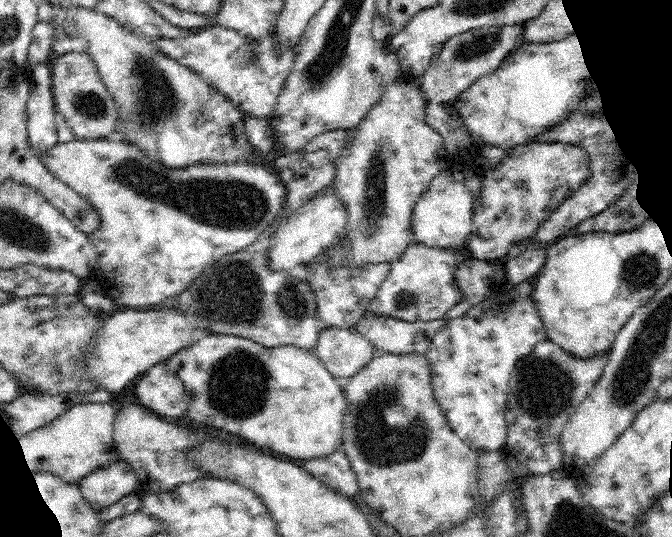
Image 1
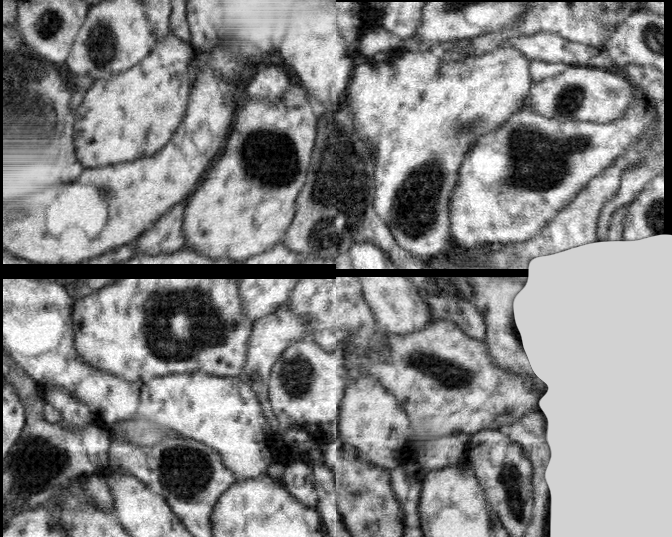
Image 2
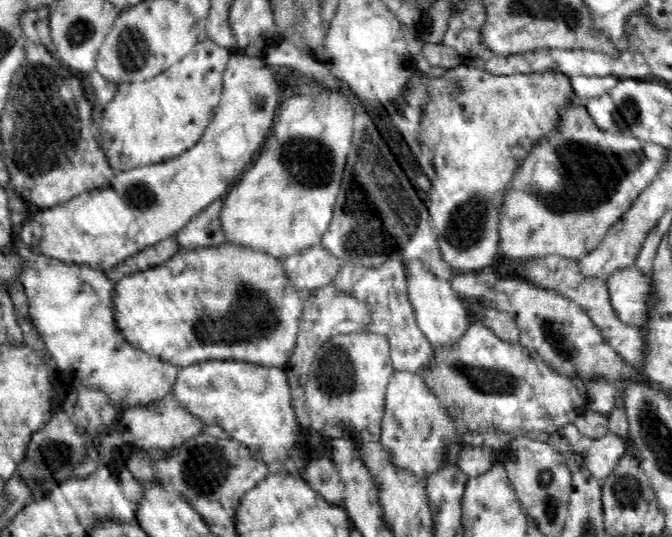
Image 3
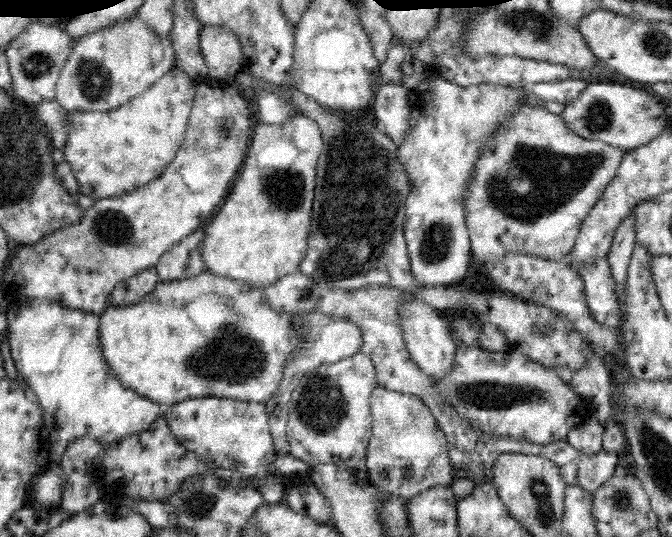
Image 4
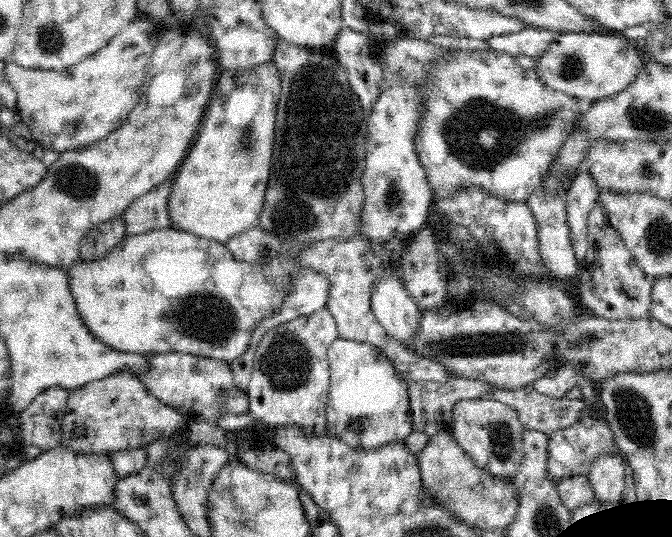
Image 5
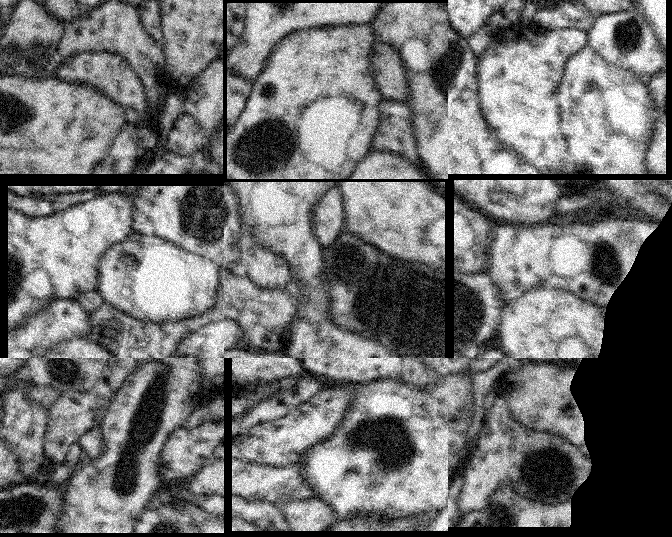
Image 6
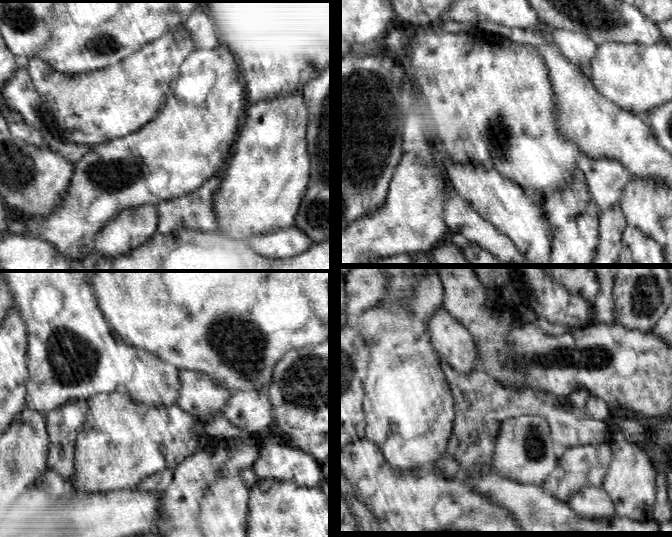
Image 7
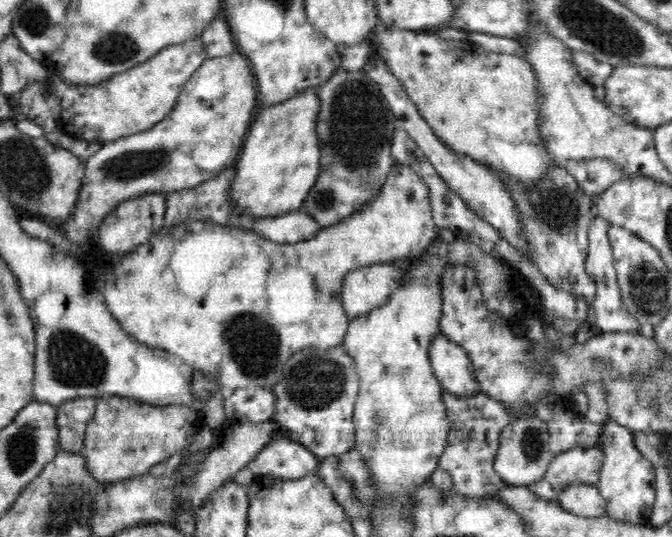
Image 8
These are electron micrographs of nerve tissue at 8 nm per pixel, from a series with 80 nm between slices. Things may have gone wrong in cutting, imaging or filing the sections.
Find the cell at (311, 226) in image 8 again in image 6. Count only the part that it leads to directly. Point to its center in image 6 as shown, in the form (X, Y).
(327, 217)

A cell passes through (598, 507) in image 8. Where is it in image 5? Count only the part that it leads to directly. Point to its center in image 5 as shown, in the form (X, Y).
(575, 492)

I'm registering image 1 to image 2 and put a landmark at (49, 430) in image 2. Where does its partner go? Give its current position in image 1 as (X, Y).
(539, 530)

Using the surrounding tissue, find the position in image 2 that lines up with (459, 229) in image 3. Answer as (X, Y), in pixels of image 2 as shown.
(405, 212)

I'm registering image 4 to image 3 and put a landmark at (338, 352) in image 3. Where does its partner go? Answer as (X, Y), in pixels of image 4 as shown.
(319, 381)

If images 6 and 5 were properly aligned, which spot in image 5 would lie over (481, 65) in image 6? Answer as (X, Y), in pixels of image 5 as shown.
(71, 142)

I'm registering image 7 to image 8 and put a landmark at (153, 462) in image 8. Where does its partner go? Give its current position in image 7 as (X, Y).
(152, 470)

